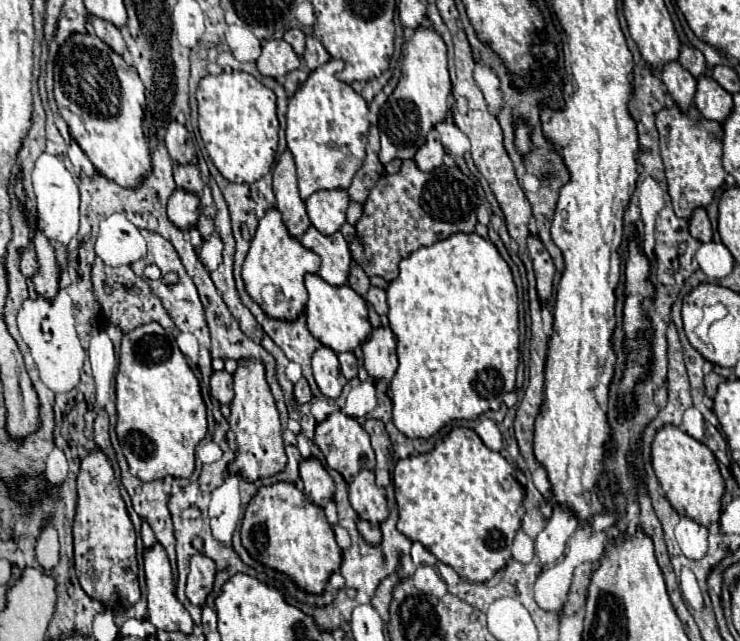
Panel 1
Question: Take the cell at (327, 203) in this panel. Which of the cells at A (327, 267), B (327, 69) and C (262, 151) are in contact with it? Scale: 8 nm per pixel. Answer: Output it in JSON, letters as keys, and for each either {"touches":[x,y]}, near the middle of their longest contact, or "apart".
{"A":{"touches":[323,233]},"B":{"touches":[327,190]},"C":"apart"}

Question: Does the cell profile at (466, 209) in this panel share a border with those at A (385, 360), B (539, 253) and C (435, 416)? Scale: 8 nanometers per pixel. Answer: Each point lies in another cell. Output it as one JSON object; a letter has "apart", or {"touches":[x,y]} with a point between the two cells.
{"A":"apart","B":"apart","C":{"touches":[428,246]}}

